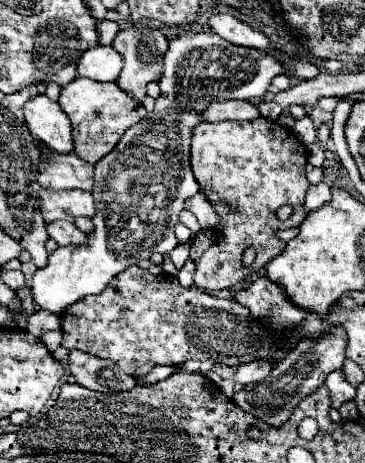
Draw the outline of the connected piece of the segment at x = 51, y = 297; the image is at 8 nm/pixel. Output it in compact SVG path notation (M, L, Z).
M184 31L182 35L172 37L164 55L164 71L158 81L160 97L156 99L154 111L148 115L148 119L132 125L122 135L120 143L94 167L92 193L96 197L96 215L92 217L94 231L88 233L88 243L84 247L58 247L56 251L52 251L48 265L38 269L32 279L34 301L42 309L60 315L78 299L102 293L118 273L148 259L154 251L162 255L170 253L178 245L174 235L178 215L180 211L184 211L186 199L200 193L200 185L196 183L190 165L190 141L194 127L200 123L200 115L204 115L204 107L208 107L208 103L224 99L244 99L256 103L260 101L260 97L264 97L272 79L280 73L284 73L284 69L280 67L280 63L276 63L274 57L256 49L232 45L212 31Z

